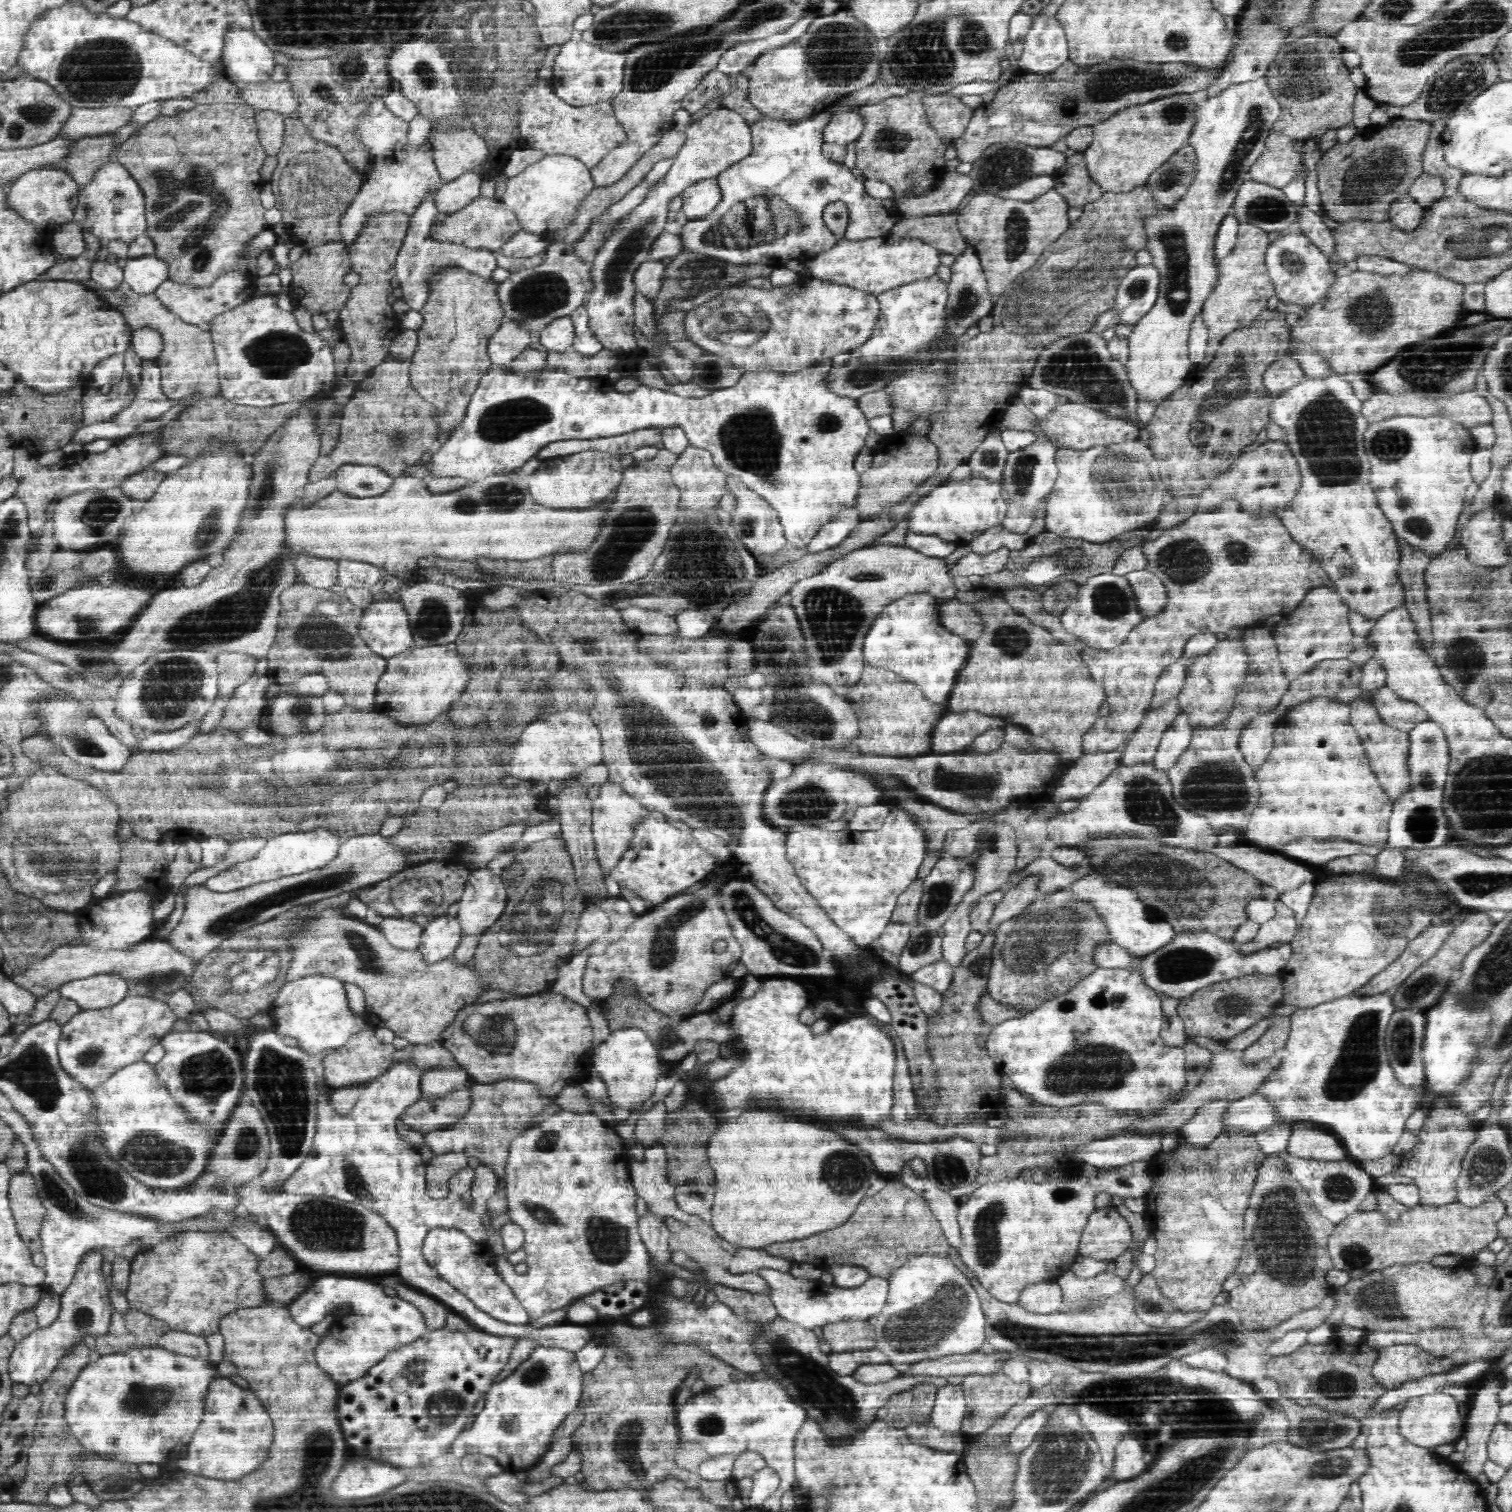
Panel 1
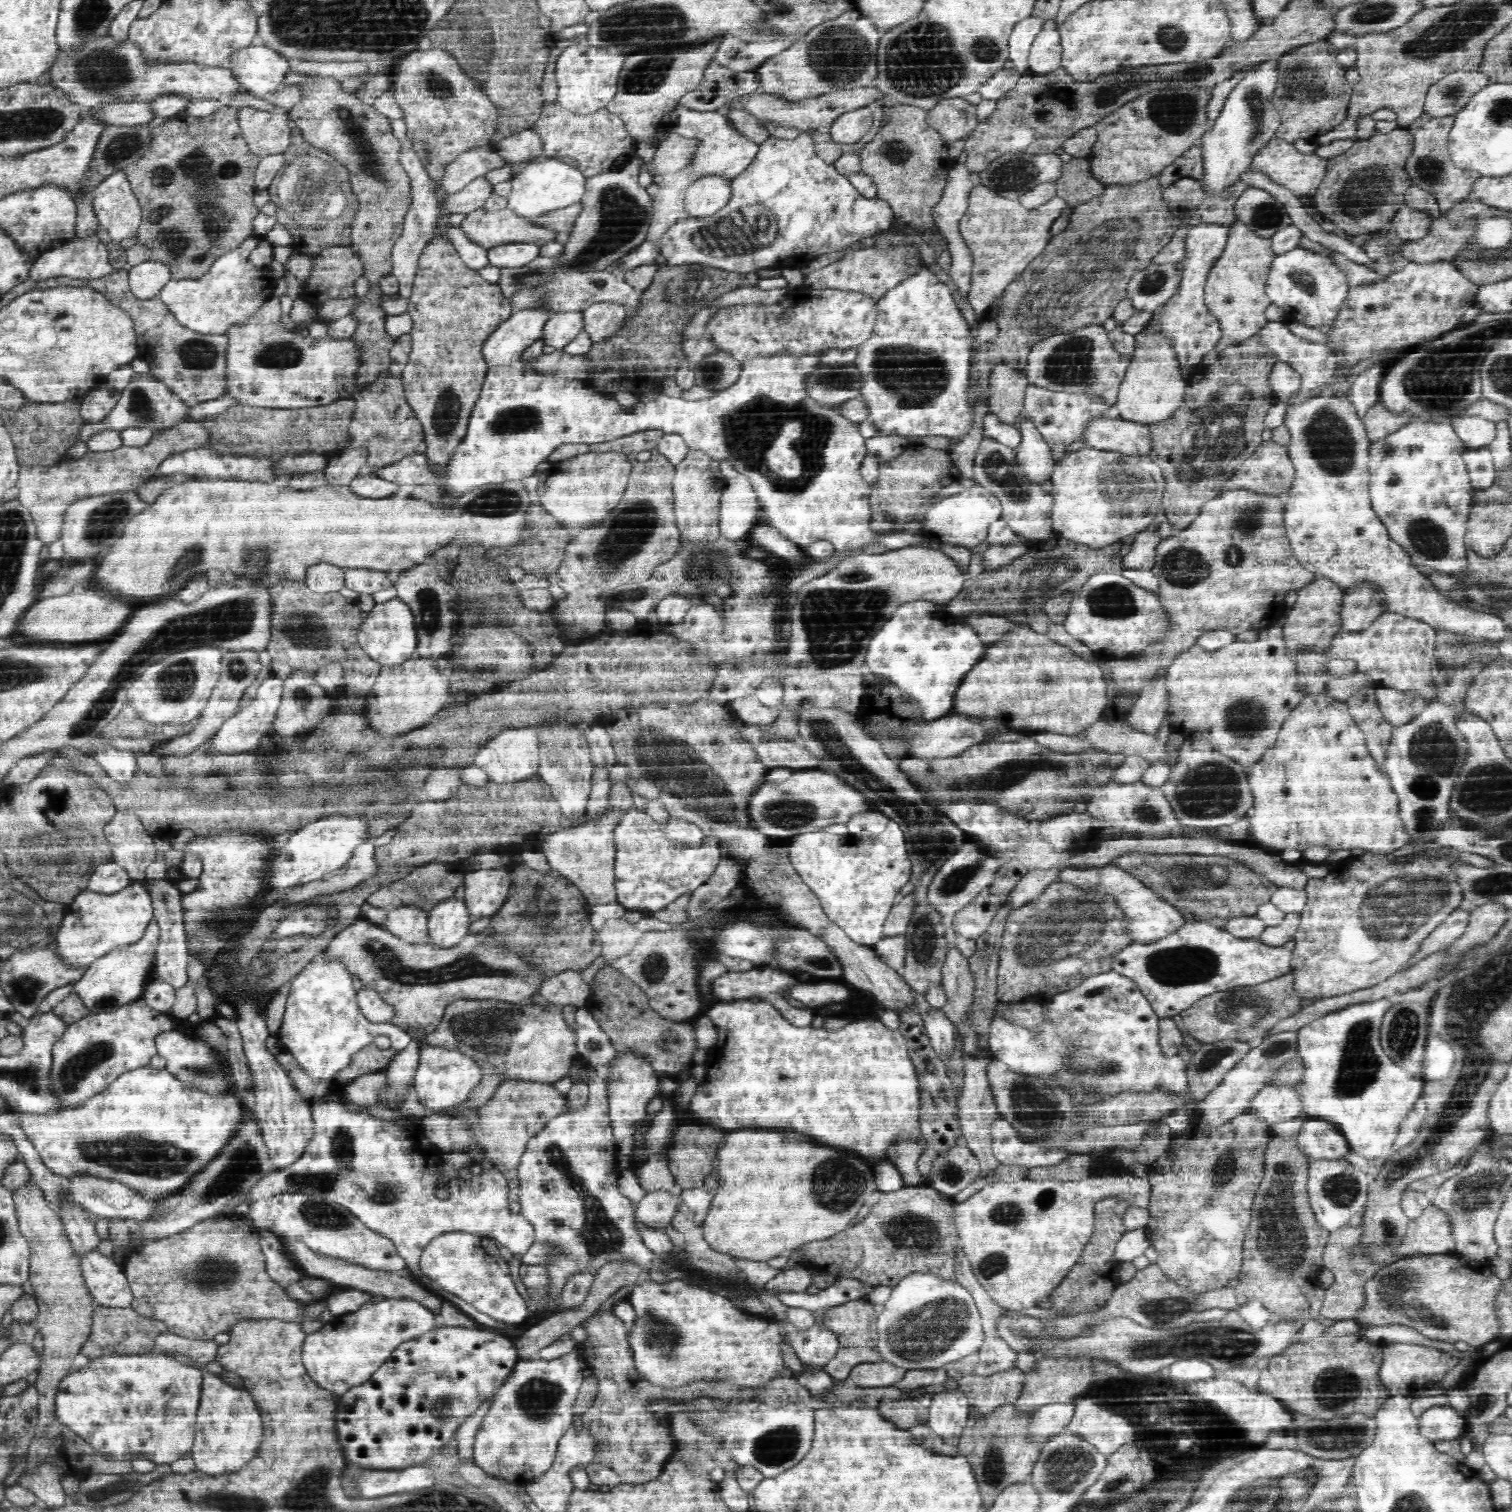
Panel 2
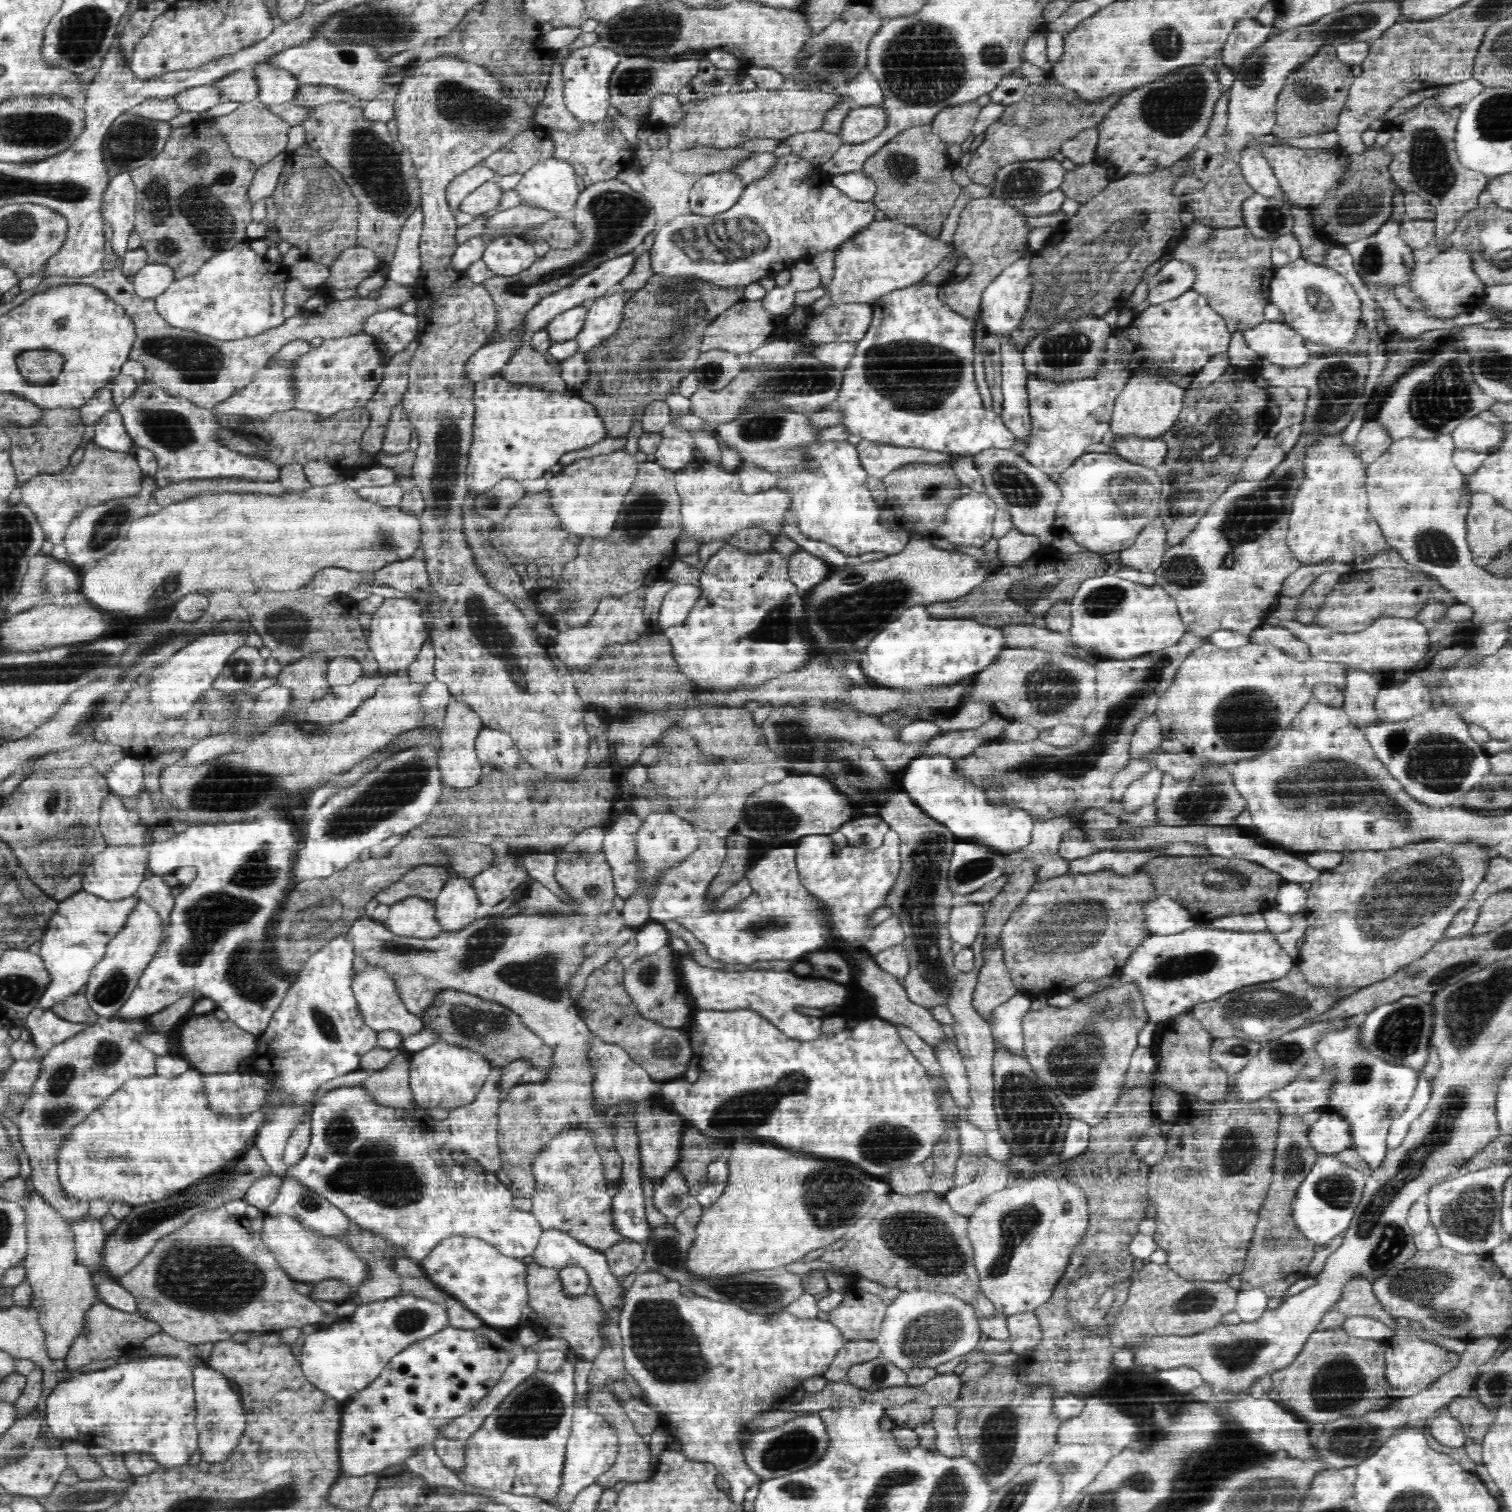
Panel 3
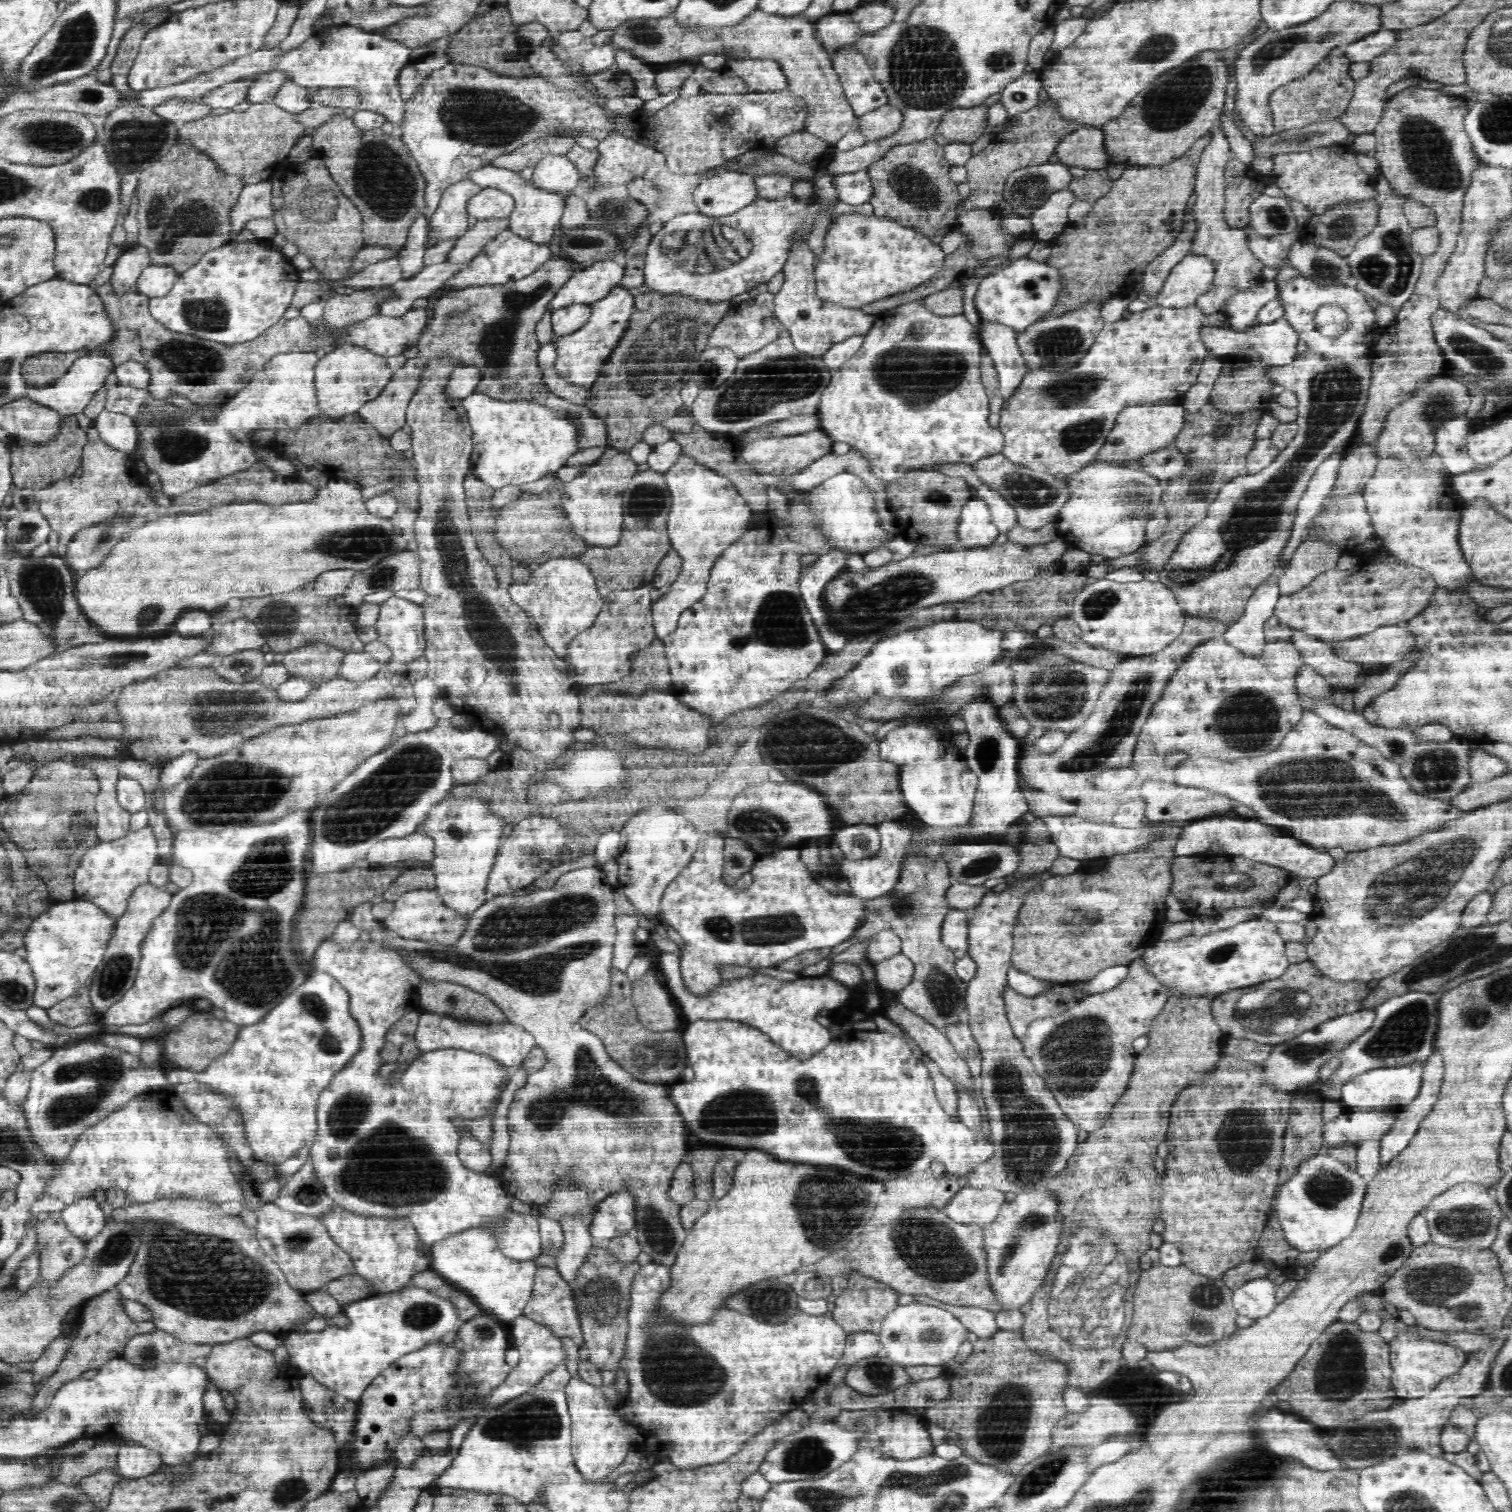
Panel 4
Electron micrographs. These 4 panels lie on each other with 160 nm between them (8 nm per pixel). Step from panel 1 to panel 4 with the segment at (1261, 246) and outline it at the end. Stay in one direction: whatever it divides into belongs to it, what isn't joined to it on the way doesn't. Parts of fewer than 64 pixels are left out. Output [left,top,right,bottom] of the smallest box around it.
[1188,117,1265,314]

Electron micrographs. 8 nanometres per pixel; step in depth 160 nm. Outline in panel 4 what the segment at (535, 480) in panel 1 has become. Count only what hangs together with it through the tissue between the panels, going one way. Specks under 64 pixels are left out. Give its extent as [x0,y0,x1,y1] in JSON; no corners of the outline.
[560,451,638,546]

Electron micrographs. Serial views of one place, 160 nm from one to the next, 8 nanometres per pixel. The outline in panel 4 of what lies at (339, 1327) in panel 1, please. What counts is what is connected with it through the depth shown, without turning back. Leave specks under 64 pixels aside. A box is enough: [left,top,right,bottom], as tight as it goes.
[285,1285,459,1403]

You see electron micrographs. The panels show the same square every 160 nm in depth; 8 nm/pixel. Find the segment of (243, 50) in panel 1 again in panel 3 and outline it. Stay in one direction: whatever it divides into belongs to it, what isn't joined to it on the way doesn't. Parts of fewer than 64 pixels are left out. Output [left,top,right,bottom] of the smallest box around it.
[251,60,298,103]

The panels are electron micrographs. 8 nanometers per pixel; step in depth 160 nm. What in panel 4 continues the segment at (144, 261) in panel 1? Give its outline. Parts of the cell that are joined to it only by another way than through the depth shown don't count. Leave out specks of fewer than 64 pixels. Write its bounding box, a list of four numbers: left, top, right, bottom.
[134,264,178,299]

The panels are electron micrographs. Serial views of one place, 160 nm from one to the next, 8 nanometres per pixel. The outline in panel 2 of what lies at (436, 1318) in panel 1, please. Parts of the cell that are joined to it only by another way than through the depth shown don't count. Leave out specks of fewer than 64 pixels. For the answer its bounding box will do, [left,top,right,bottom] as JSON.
[284,1243,444,1317]

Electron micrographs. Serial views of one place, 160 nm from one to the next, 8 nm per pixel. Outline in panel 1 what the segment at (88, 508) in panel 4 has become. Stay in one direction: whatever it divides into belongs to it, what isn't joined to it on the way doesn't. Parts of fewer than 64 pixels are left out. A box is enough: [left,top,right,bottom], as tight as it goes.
[13,433,165,538]

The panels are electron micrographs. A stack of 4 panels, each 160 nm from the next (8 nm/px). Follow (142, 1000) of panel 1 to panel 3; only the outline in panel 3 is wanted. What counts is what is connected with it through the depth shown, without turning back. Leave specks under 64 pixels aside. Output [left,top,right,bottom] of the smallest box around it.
[15,1015,157,1230]

